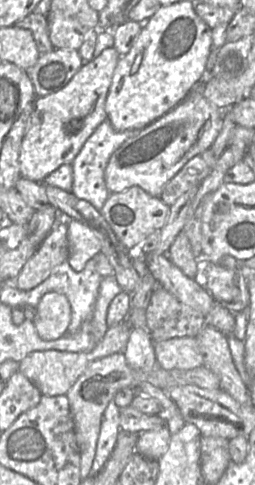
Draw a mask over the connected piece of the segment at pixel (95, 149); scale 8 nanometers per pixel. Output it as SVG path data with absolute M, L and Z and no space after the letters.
M107 119L99 124L70 164L73 173L72 194L79 199L88 201L100 211L110 195L104 179L104 172L109 159L121 144L134 135L136 131L133 129L124 131L115 130Z

